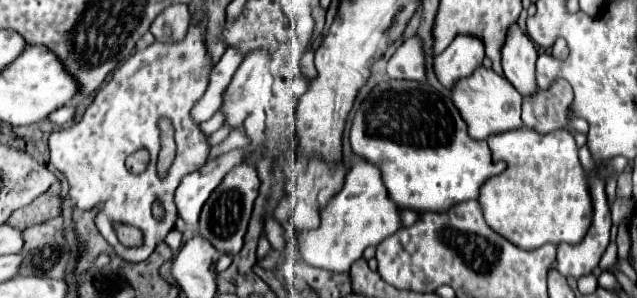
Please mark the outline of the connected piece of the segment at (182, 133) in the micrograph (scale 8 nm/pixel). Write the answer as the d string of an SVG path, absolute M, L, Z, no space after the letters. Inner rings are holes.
M190 21L188 33L184 37L184 41L180 43L152 43L150 47L146 47L144 51L136 51L132 57L128 57L122 67L118 67L112 75L112 79L98 89L94 101L88 105L88 109L84 111L82 119L72 123L70 127L64 129L56 129L50 137L48 137L48 147L50 147L50 163L66 177L68 181L68 195L74 203L74 207L78 209L92 209L96 205L100 205L100 213L96 215L96 227L102 233L102 237L114 247L114 251L132 263L144 261L150 257L150 253L154 251L154 247L164 241L164 237L168 235L168 231L174 227L176 221L176 205L174 205L174 191L180 185L180 179L192 171L196 171L198 167L202 167L208 161L208 137L202 135L202 131L198 129L198 125L192 121L190 117L190 109L192 105L202 97L202 93L206 91L208 85L208 73L210 73L210 55L206 51L204 45L204 27ZM160 117L168 117L174 123L176 129L176 159L172 161L166 177L160 177L156 171L156 161L158 161L158 151L160 151L160 131L156 121ZM140 147L146 147L150 151L150 163L148 169L140 175L134 175L126 169L126 157L134 151L138 151ZM154 201L160 201L164 207L164 219L154 219L152 215L152 205ZM114 223L124 223L124 225L132 225L142 229L144 233L144 243L142 247L130 249L124 247L114 231Z

